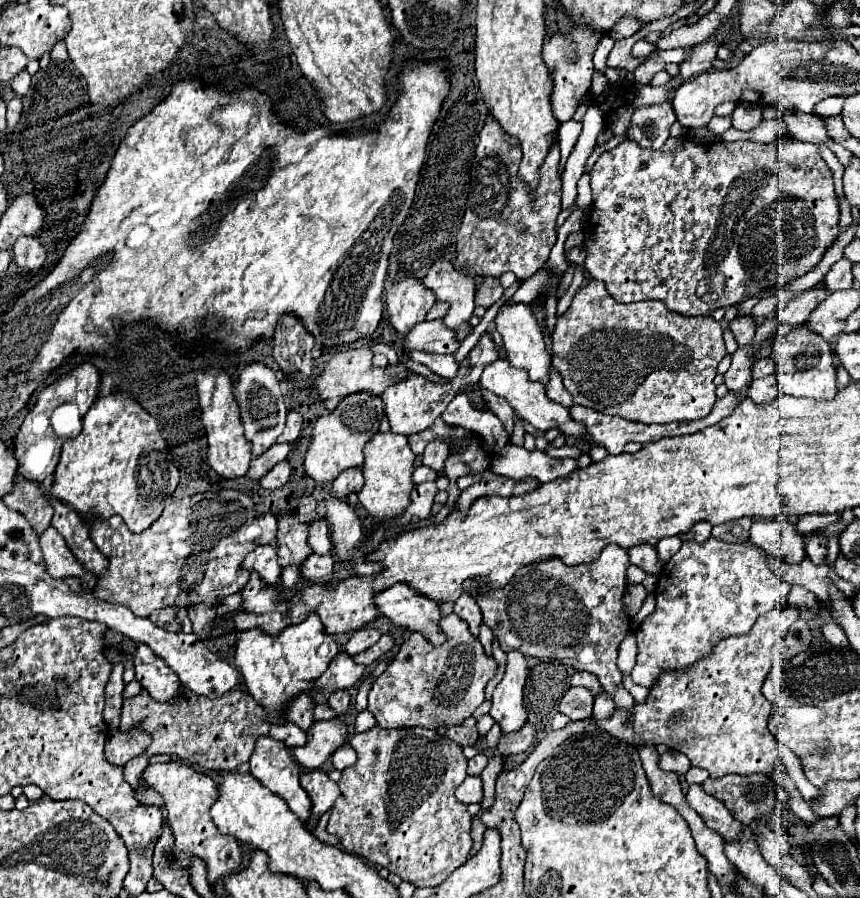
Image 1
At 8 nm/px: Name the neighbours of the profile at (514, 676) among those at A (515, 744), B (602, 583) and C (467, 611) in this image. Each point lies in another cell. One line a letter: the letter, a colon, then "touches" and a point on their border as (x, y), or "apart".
A: touches (514, 731)
B: touches (518, 652)
C: apart

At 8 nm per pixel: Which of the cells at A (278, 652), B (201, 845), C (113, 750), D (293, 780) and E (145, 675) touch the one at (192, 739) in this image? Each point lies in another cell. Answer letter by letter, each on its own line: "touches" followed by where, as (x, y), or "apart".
A: touches (260, 706)
B: touches (189, 764)
C: touches (145, 748)
D: touches (255, 744)
E: touches (160, 701)

